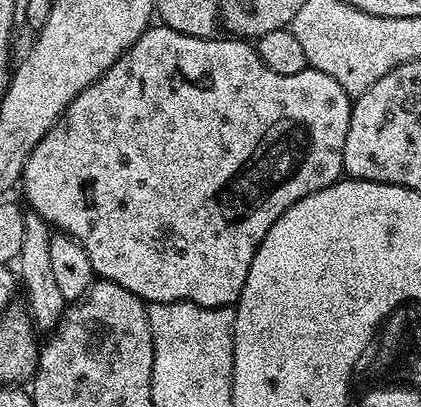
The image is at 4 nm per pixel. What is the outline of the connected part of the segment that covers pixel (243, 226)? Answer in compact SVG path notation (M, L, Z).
M164 25L150 26L144 31L94 83L79 93L67 105L65 114L54 127L35 145L27 157L25 171L21 174L20 186L25 187L24 202L30 203L32 214L44 219L50 228L69 235L81 244L91 257L94 276L104 282L123 285L146 304L174 303L187 300L204 307L233 307L241 296L247 281L247 269L251 269L253 255L259 249L267 229L283 217L283 213L295 201L307 197L324 187L330 187L342 178L343 145L347 141L347 125L351 97L327 73L306 69L299 73L284 75L267 69L257 56L256 46L240 37L210 37L200 39L179 33Z

